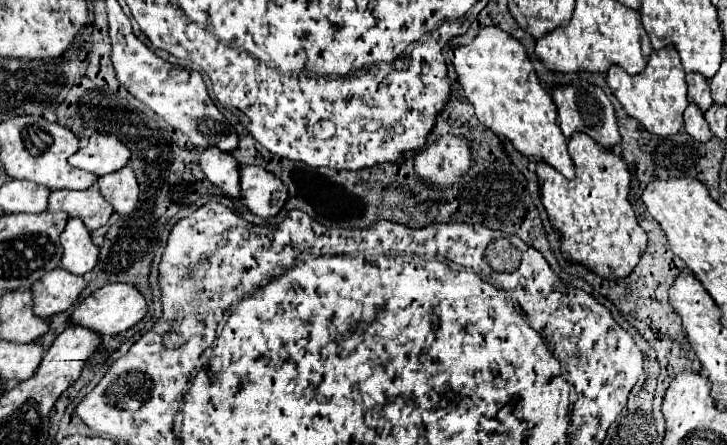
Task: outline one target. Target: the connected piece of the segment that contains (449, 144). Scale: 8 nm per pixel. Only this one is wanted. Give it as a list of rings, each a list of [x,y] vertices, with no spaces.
[[[441,136],[435,144],[425,148],[415,156],[417,176],[445,190],[449,184],[457,182],[465,170],[471,166],[471,148],[467,140],[457,136]]]

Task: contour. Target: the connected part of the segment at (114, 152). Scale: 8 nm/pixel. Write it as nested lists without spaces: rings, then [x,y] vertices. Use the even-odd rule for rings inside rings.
[[[93,134],[87,146],[79,148],[71,158],[69,164],[97,176],[105,176],[117,172],[129,162],[129,148],[113,136],[113,134]]]

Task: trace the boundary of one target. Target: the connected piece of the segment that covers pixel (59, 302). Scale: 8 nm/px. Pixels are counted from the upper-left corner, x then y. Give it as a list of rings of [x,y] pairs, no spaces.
[[[55,268],[33,284],[33,312],[41,318],[51,318],[53,314],[65,312],[75,304],[85,288],[87,280],[83,276],[73,276],[71,272]]]

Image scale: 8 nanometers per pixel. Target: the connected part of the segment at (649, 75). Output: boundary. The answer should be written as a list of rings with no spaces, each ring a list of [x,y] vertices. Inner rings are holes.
[[[673,46],[653,52],[647,62],[647,68],[637,76],[629,76],[619,66],[613,66],[607,74],[607,84],[615,94],[615,98],[621,102],[623,110],[631,118],[635,118],[647,132],[653,132],[655,136],[673,136],[681,132],[683,112],[689,102],[687,102],[685,72]]]

